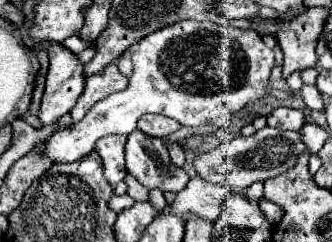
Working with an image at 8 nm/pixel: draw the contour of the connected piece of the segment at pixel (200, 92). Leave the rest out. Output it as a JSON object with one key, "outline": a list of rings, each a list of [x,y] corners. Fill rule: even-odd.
{"outline":[[[182,20],[164,26],[154,34],[148,34],[146,38],[142,38],[138,44],[132,46],[132,64],[134,68],[130,76],[130,86],[126,90],[114,92],[112,96],[106,96],[104,100],[96,102],[80,122],[56,132],[46,140],[42,154],[52,164],[82,160],[94,150],[98,138],[110,134],[130,134],[136,128],[138,118],[150,112],[174,118],[182,126],[200,126],[206,122],[214,122],[216,118],[230,116],[240,108],[244,108],[246,104],[256,102],[264,94],[276,96],[278,92],[268,88],[268,76],[274,66],[274,52],[262,42],[260,34],[256,34],[254,30],[240,30],[234,26],[224,26],[214,22]]]}

